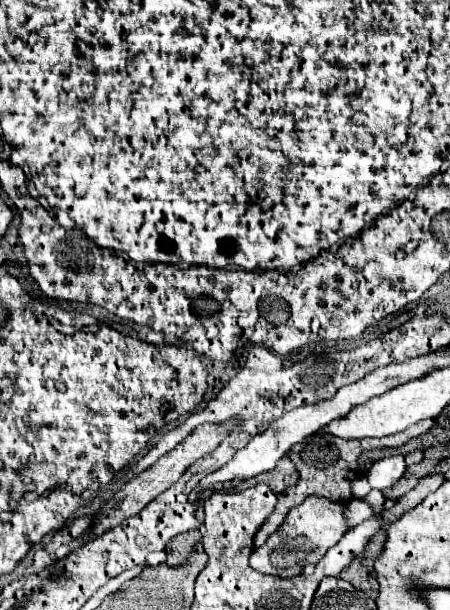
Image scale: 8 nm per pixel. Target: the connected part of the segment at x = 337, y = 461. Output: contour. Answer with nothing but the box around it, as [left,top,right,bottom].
[254,420,434,546]

